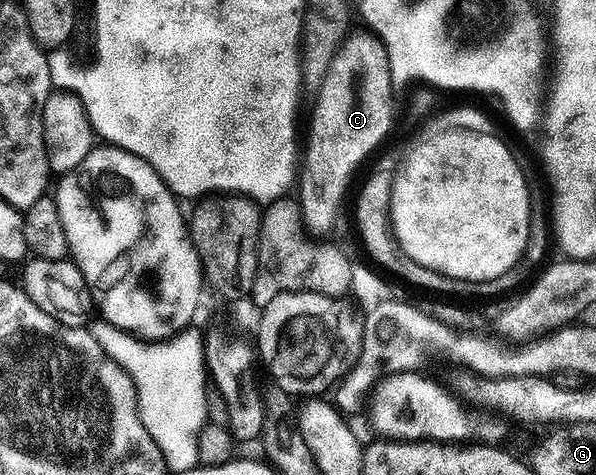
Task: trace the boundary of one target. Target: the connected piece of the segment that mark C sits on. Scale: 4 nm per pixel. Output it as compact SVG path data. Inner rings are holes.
M351 33L338 47L322 87L316 92L318 103L310 118L310 135L304 138L304 153L296 178L296 201L302 207L307 229L316 236L329 235L326 233L338 218L350 177L385 140L394 116L395 87L390 80L386 49L377 34L365 33Z

